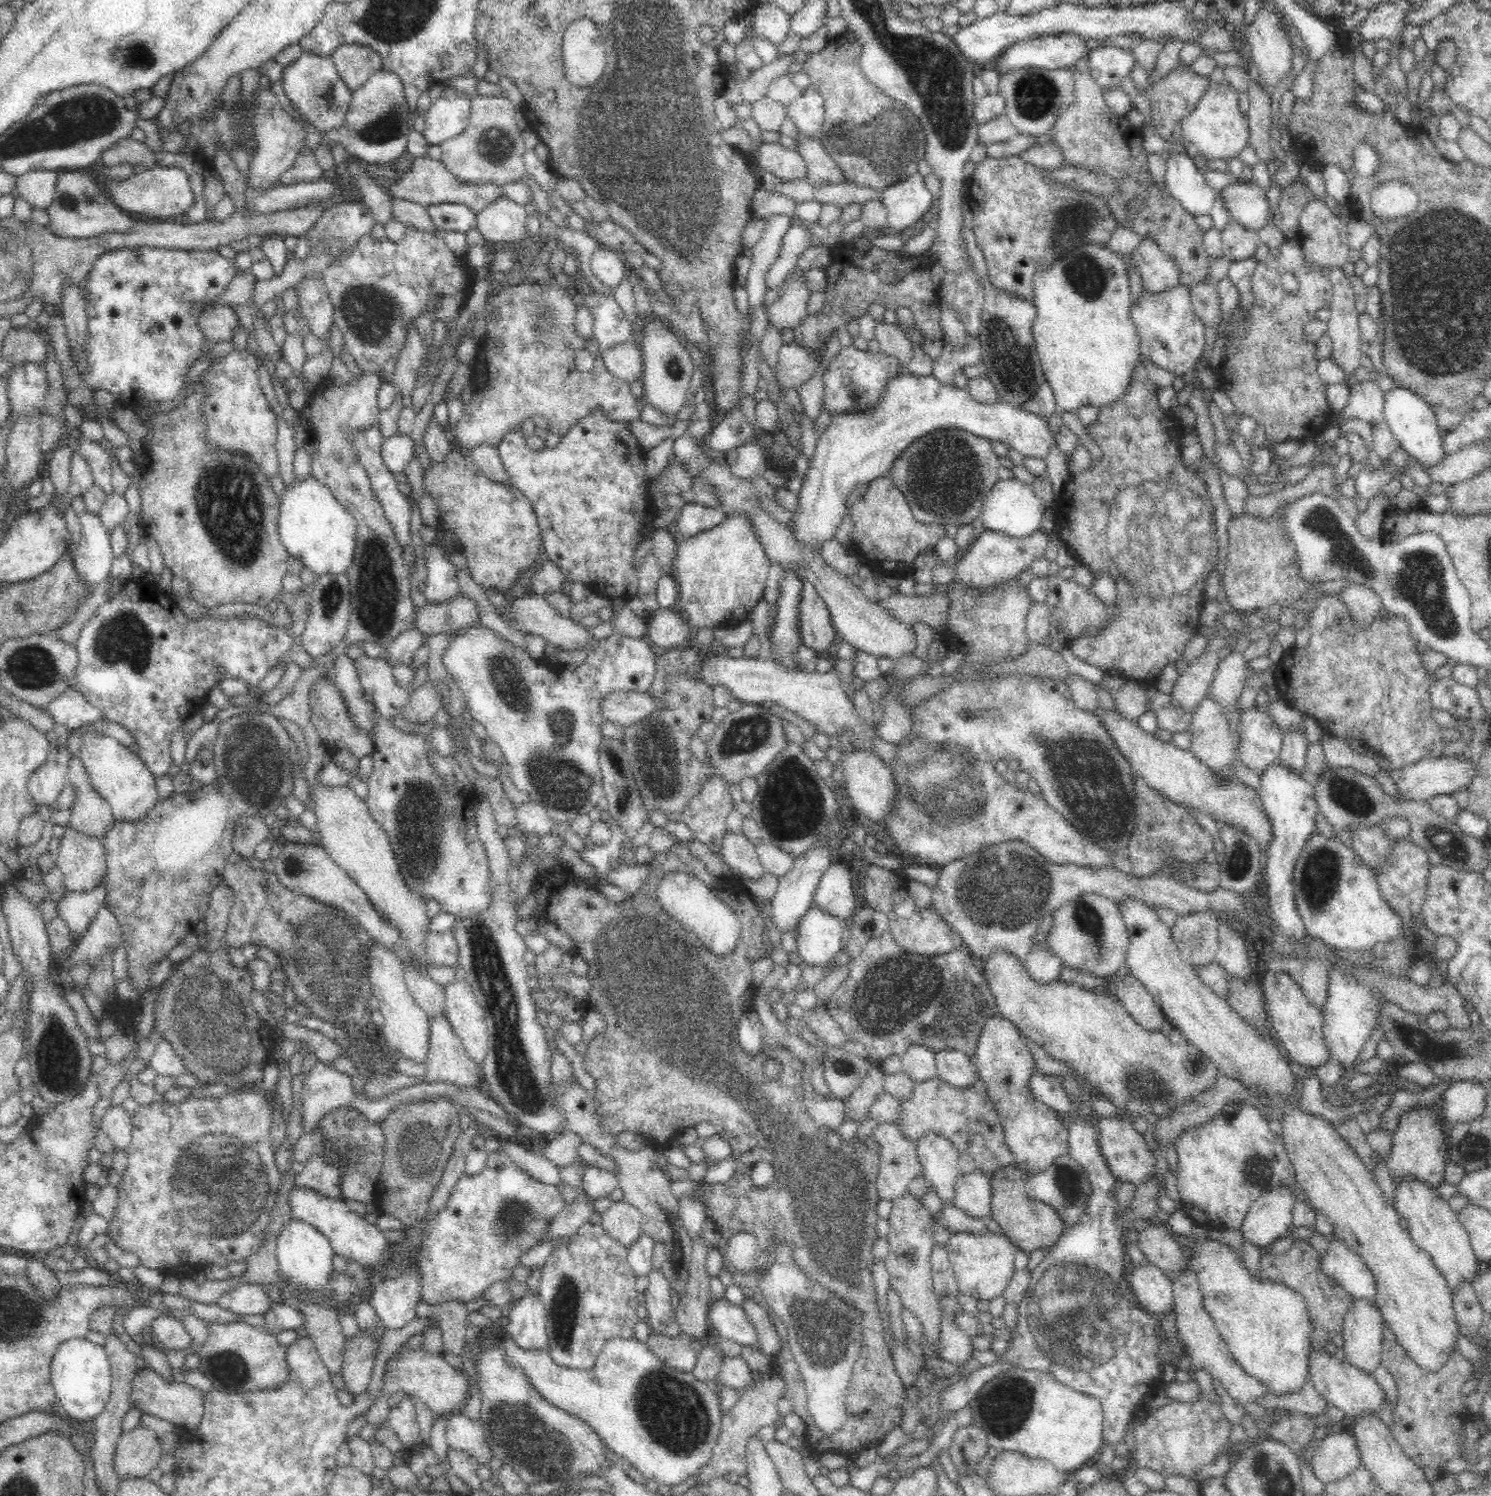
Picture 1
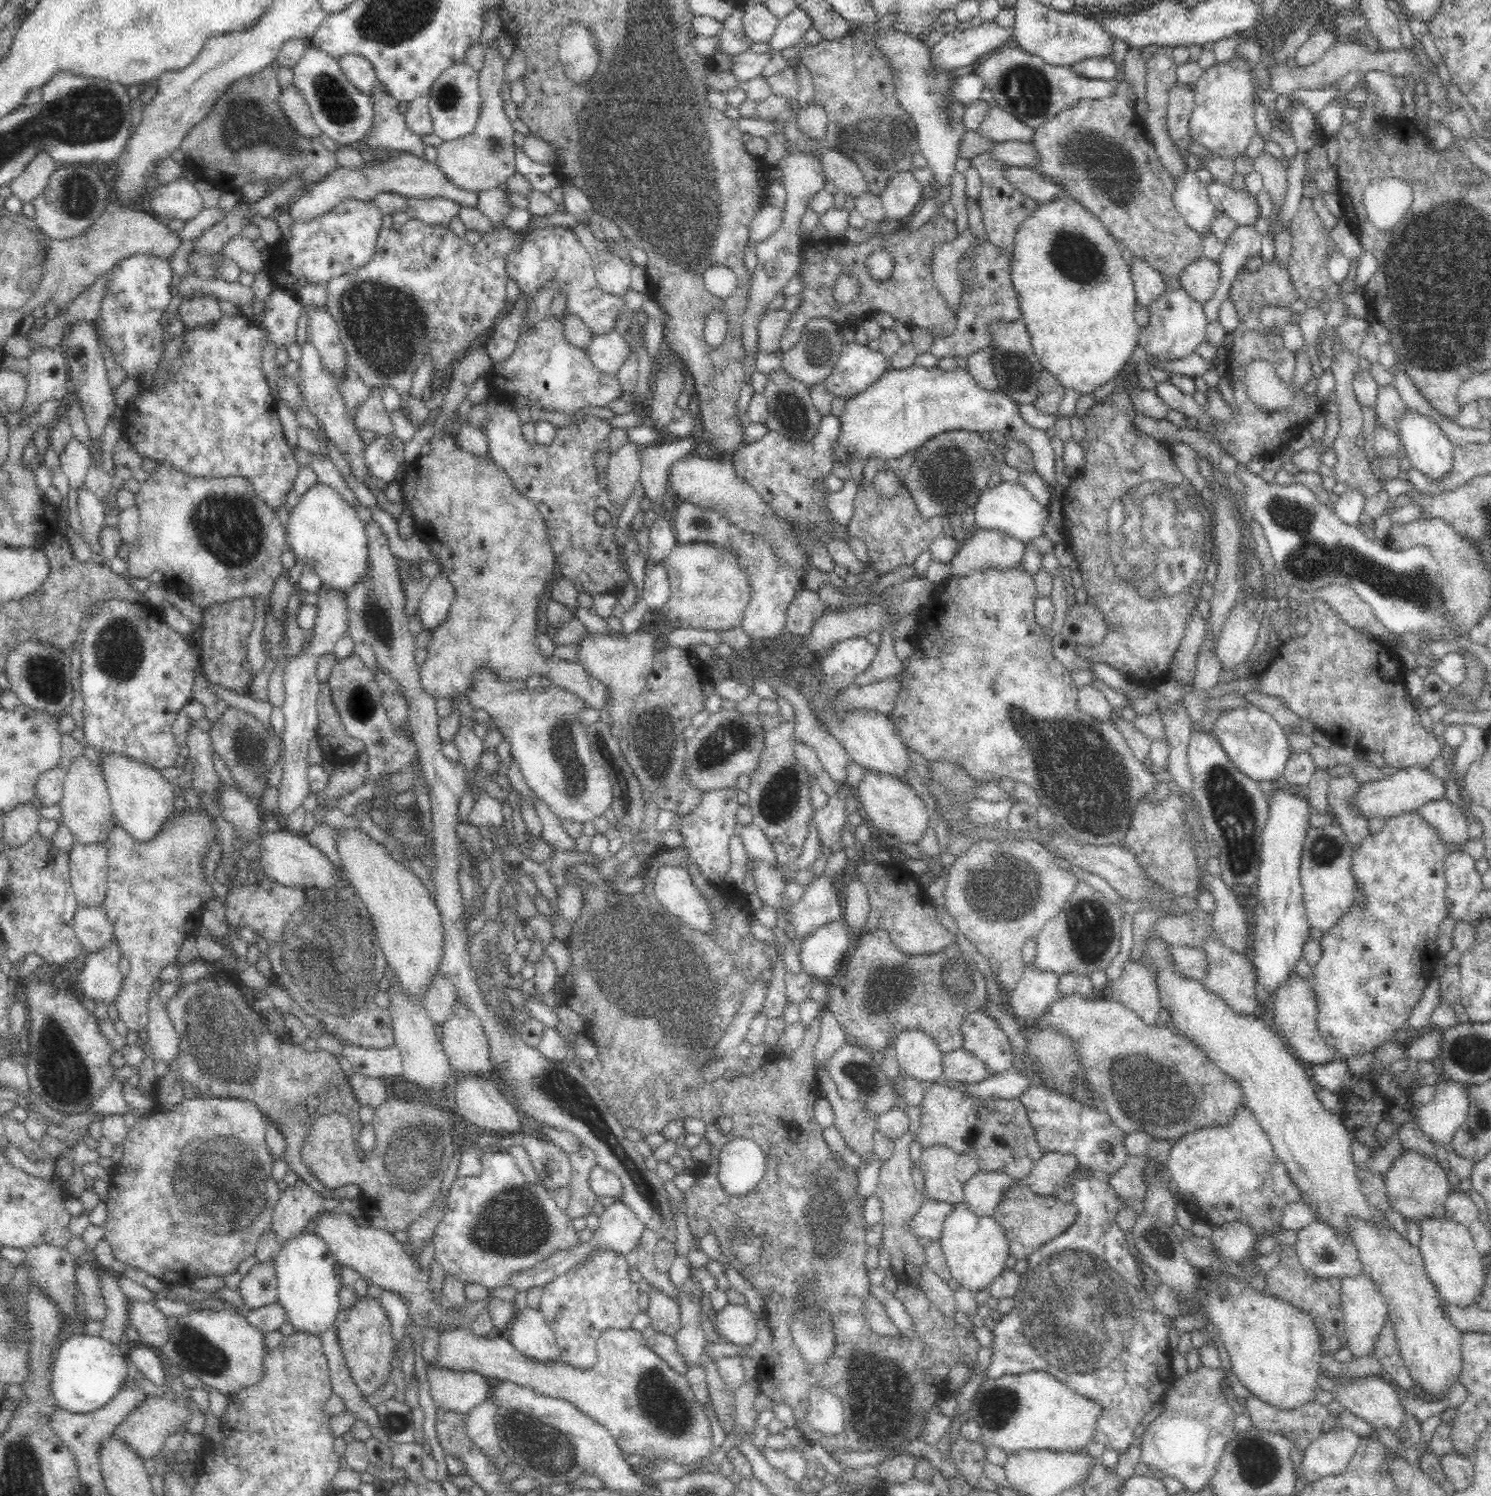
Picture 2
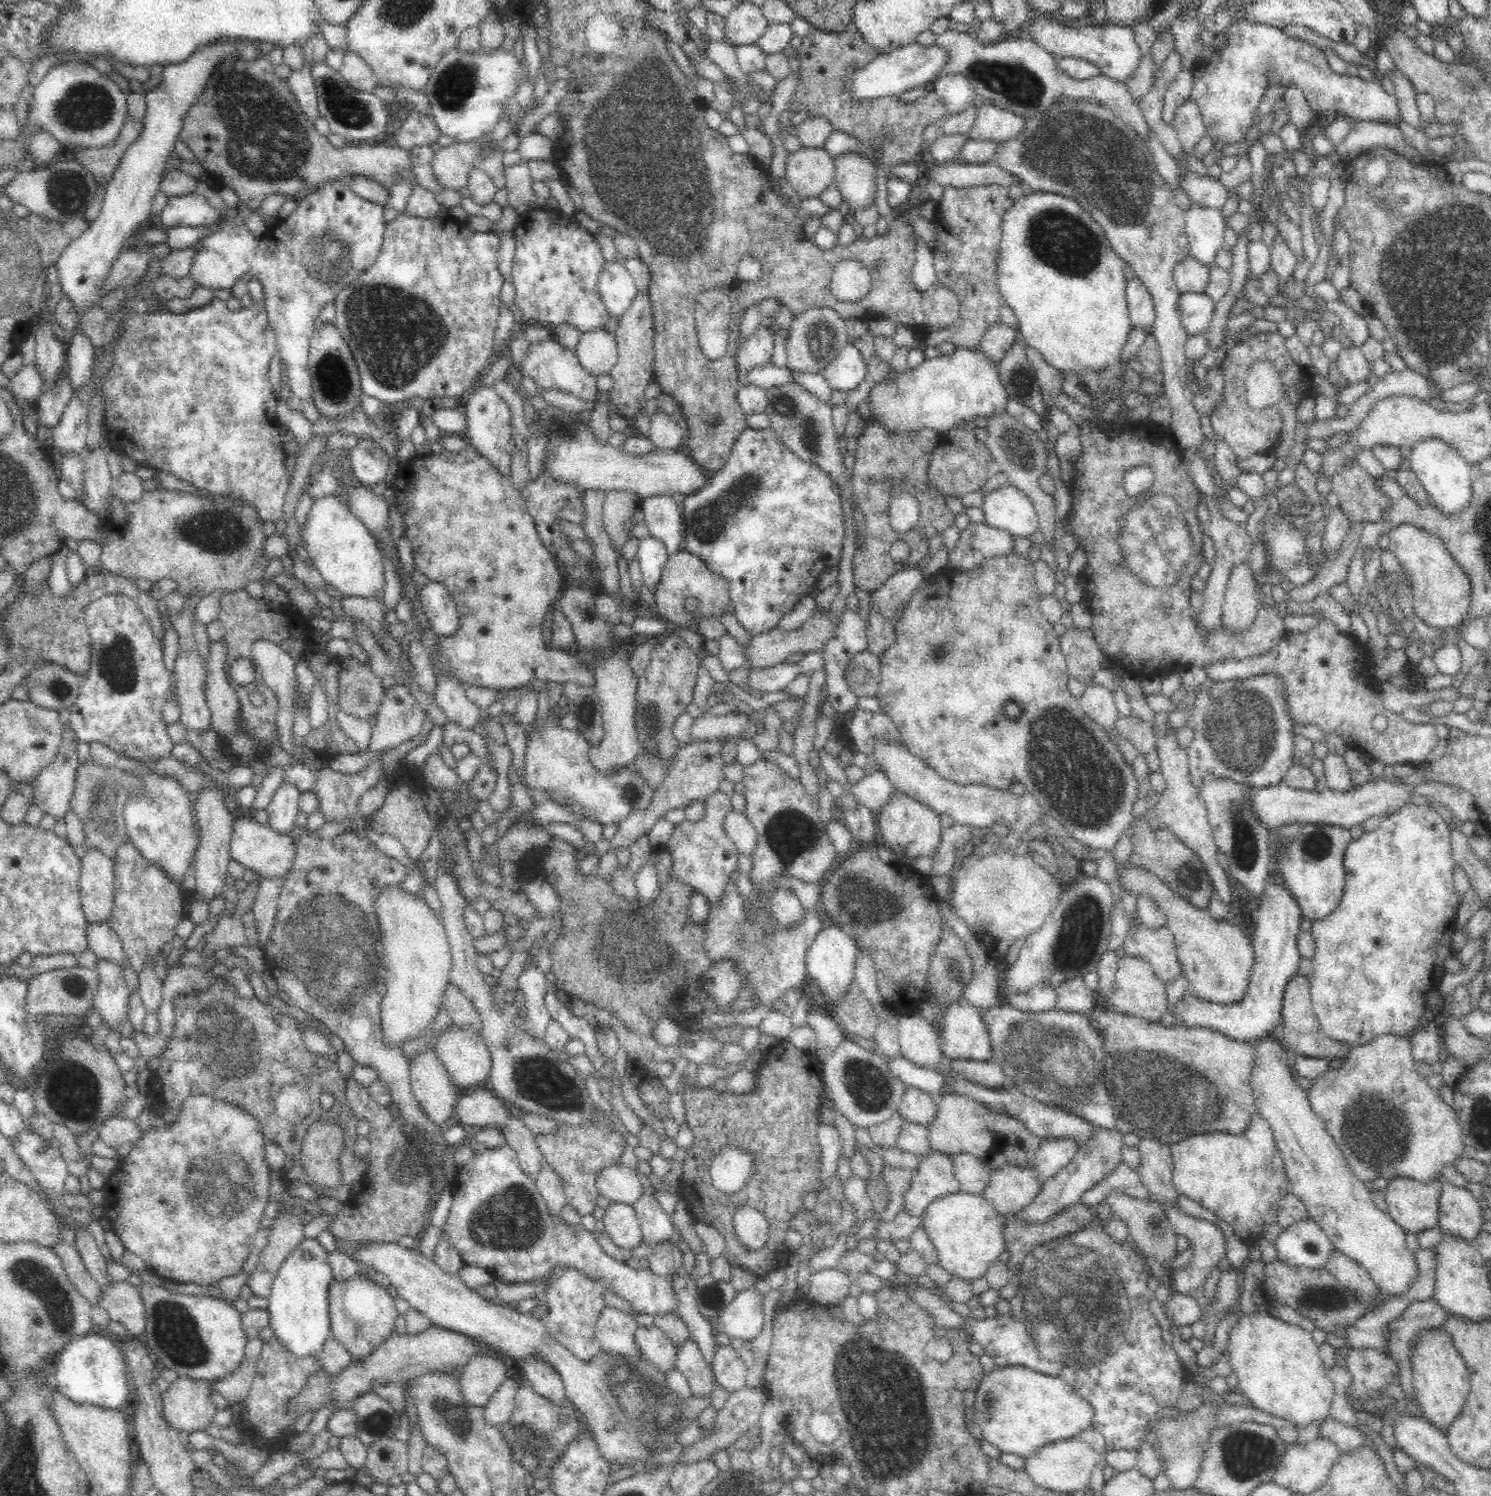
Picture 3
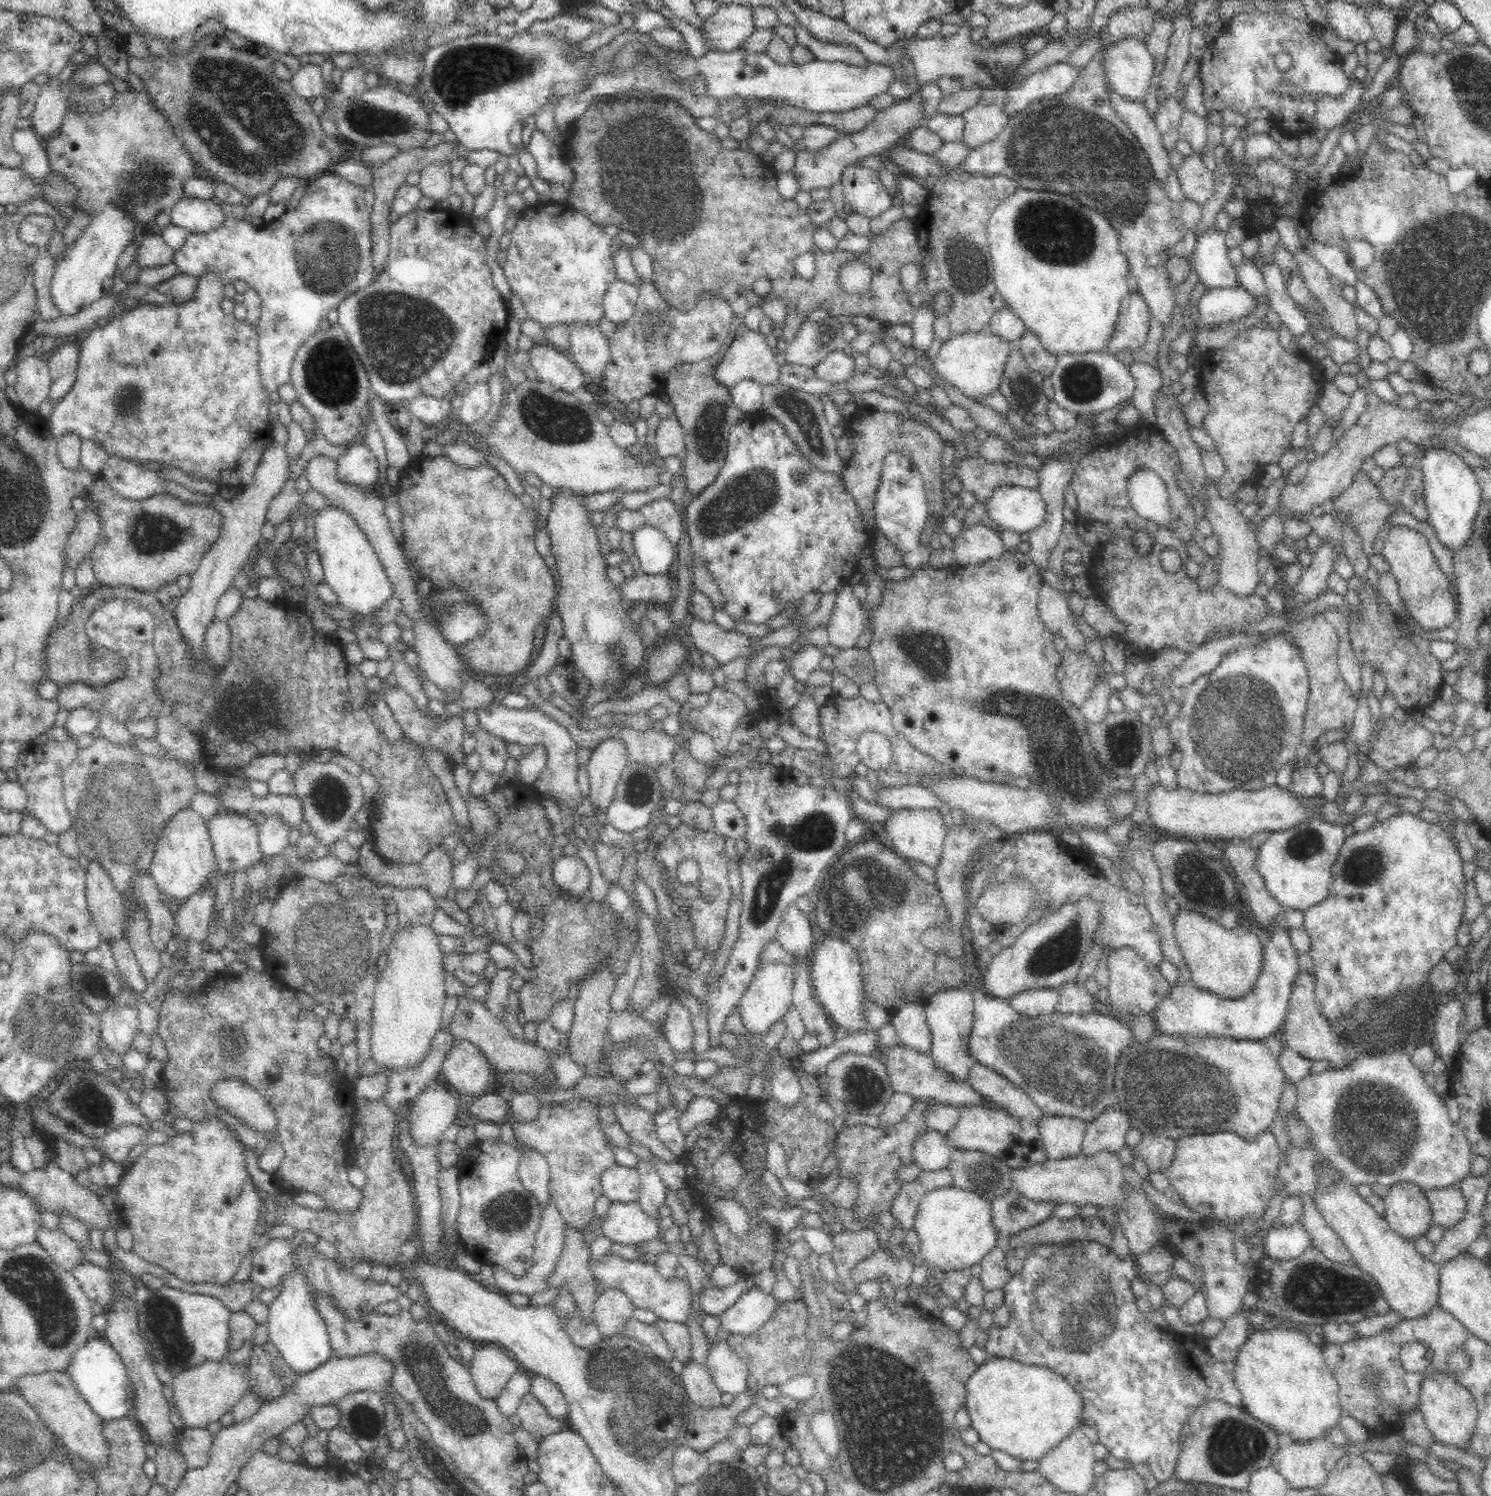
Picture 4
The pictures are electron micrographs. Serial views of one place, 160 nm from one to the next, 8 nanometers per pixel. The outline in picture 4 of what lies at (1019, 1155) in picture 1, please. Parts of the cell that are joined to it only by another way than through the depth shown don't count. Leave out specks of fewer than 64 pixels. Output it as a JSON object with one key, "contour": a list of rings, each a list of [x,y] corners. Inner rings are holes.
{"contour":[[[949,987],[927,998],[924,1004],[927,1023],[931,1032],[929,1054],[934,1062],[956,1079],[966,1080],[976,1059],[969,1052],[969,1038],[973,1027],[973,996],[964,987]]]}

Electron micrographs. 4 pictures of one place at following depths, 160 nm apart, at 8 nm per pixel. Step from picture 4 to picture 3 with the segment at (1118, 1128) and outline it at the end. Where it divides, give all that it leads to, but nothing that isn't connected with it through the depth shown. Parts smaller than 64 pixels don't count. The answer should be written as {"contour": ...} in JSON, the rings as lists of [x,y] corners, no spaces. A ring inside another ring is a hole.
{"contour":[[[1117,1128],[1112,1130],[1098,1129],[1085,1144],[1085,1147],[1077,1151],[1070,1164],[1067,1164],[1054,1178],[1047,1180],[1028,1206],[1011,1216],[1015,1215],[1024,1220],[1038,1222],[1048,1220],[1050,1216],[1062,1212],[1064,1208],[1081,1202],[1082,1195],[1096,1186],[1098,1182],[1104,1180],[1120,1163],[1120,1154],[1123,1147],[1122,1136],[1123,1134]]]}

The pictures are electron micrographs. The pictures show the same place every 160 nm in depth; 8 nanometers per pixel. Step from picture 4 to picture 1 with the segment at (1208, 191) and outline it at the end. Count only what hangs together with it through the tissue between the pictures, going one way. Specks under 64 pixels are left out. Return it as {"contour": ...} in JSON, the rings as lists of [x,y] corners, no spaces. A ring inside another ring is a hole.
{"contour":[[[1233,182],[1223,188],[1231,219],[1246,230],[1258,232],[1272,222],[1273,212],[1267,193],[1255,182]]]}

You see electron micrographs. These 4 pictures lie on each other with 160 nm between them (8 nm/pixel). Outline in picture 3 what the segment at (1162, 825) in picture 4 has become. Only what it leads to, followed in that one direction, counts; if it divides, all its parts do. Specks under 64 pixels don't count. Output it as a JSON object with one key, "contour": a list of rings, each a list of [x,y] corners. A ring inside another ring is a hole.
{"contour":[[[1373,777],[1362,786],[1344,793],[1324,789],[1321,792],[1297,790],[1280,783],[1271,787],[1252,791],[1252,809],[1258,820],[1266,824],[1268,829],[1277,829],[1294,823],[1326,824],[1348,830],[1362,824],[1372,817],[1380,820],[1400,812],[1402,808],[1412,804],[1416,798],[1416,786],[1406,783],[1402,778]]]}

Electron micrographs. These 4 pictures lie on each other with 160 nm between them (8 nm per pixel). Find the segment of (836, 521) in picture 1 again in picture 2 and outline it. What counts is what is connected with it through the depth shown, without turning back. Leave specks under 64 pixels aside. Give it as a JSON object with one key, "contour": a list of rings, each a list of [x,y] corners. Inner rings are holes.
{"contour":[[[910,366],[906,370],[891,369],[866,392],[845,400],[845,407],[839,416],[838,440],[831,449],[831,464],[849,467],[853,457],[862,466],[870,460],[890,462],[906,456],[908,452],[920,449],[937,434],[950,431],[980,433],[987,437],[991,432],[1000,432],[1006,438],[1025,444],[1032,454],[1034,470],[1048,483],[1051,503],[1046,510],[1043,535],[1055,544],[1054,554],[1062,566],[1076,564],[1074,551],[1069,549],[1062,534],[1063,516],[1061,494],[1054,491],[1055,454],[1050,438],[1044,430],[1030,426],[1023,418],[1019,405],[1004,392],[988,391],[971,378],[969,372],[958,369],[944,372],[944,369],[926,369]]]}

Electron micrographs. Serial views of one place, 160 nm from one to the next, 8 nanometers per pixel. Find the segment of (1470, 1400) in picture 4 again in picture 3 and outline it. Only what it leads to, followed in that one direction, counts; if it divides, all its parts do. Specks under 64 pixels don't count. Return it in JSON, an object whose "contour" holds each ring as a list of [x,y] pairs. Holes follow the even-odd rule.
{"contour":[[[1431,1327],[1418,1332],[1410,1352],[1410,1371],[1415,1402],[1431,1424],[1442,1428],[1449,1435],[1458,1414],[1464,1410],[1464,1400],[1469,1394],[1469,1372],[1466,1362],[1454,1347],[1454,1337],[1442,1328]]]}

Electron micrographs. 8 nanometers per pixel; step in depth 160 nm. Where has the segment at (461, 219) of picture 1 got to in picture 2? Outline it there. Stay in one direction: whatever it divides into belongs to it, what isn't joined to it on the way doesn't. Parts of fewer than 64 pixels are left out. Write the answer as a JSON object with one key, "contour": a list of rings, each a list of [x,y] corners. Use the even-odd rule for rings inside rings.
{"contour":[[[443,198],[407,199],[415,210],[415,215],[425,225],[449,226],[454,218],[461,214],[462,206]]]}

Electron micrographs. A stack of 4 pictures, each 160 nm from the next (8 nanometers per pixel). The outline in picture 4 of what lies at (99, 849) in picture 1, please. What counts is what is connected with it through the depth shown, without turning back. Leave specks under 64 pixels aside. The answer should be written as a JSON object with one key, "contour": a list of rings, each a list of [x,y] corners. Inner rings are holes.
{"contour":[[[90,861],[85,872],[86,904],[91,920],[100,932],[101,941],[123,937],[124,904],[121,892],[97,861]]]}

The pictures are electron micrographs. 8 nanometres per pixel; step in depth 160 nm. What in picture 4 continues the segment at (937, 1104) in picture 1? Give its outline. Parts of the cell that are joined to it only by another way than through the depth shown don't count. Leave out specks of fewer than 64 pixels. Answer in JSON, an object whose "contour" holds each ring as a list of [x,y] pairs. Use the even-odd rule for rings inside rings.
{"contour":[[[962,1105],[956,1124],[943,1135],[952,1149],[978,1151],[1002,1159],[1013,1169],[1046,1160],[1045,1148],[1039,1126],[1029,1119],[1016,1119],[1004,1110],[976,1105]]]}

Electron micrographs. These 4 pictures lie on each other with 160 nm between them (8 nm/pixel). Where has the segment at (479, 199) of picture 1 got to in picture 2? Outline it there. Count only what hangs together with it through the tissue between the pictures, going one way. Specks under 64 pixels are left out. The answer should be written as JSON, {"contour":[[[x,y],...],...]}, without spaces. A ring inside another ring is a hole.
{"contour":[[[403,153],[395,158],[386,162],[365,164],[362,170],[348,170],[340,166],[336,170],[329,172],[320,182],[309,186],[305,193],[297,198],[289,207],[287,207],[287,214],[290,216],[292,223],[290,230],[294,223],[297,222],[310,222],[312,219],[326,214],[331,208],[334,208],[340,201],[343,200],[361,200],[372,201],[380,193],[392,193],[407,199],[421,199],[421,198],[443,198],[458,203],[463,208],[477,208],[477,202],[479,200],[479,193],[469,191],[464,188],[458,188],[455,184],[452,184],[445,174],[440,170],[440,167],[431,161],[427,161],[425,158],[416,156],[415,154]]]}

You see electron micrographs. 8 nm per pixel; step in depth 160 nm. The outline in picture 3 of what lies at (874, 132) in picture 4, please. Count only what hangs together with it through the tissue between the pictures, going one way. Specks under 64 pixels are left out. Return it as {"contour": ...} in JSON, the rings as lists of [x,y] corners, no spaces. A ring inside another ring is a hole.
{"contour":[[[794,147],[786,156],[785,176],[790,188],[794,190],[796,199],[820,198],[823,193],[831,193],[833,190],[833,160],[835,158],[820,148]]]}

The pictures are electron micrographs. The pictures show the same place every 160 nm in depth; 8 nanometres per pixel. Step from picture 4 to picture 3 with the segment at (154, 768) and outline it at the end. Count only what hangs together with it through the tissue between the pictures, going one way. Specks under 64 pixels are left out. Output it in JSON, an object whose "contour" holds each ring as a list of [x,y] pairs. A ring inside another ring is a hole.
{"contour":[[[89,757],[85,765],[77,768],[75,788],[69,807],[80,817],[86,831],[86,848],[98,848],[114,860],[117,848],[129,840],[123,818],[129,793],[138,788],[139,772],[128,773],[116,767],[100,767]]]}

